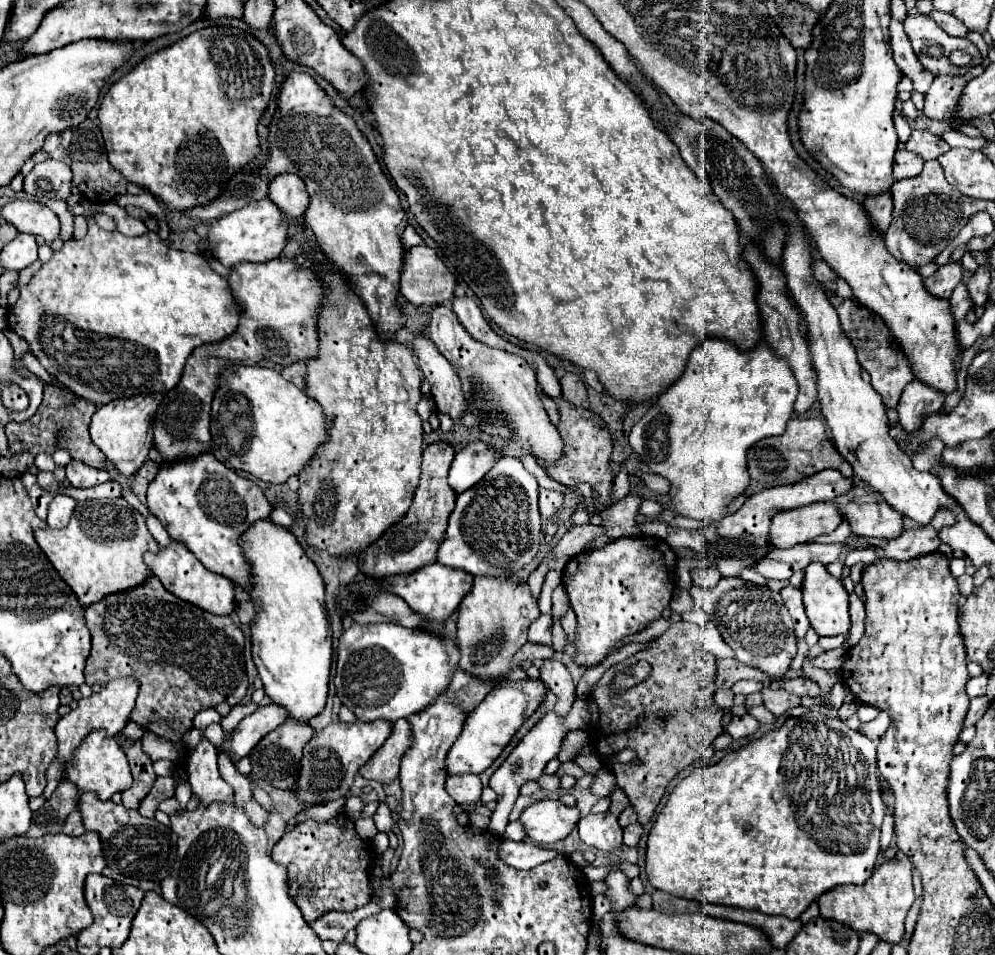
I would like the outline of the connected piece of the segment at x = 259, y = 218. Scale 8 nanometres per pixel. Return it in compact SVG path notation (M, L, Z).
M259 200L247 204L239 212L231 212L229 216L221 216L209 224L207 248L209 252L227 268L235 268L239 262L269 262L279 258L281 250L287 244L287 218L279 208L269 200Z

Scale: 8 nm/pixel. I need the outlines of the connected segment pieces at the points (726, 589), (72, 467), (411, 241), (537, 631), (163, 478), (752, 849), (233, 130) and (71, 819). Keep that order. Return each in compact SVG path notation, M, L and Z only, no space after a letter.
M721 578L715 588L701 588L693 584L689 592L695 606L703 608L715 622L723 640L733 648L735 658L741 664L759 668L771 676L781 676L789 670L789 664L797 652L797 640L793 634L791 616L779 592L741 578Z
M71 460L67 464L67 480L75 486L75 488L89 488L95 484L103 484L109 480L109 474L105 470L93 468L81 460Z
M407 226L407 228L405 228L405 232L403 232L403 238L401 238L401 240L403 240L405 250L407 250L407 248L413 248L415 244L421 244L421 242L423 242L423 240L421 240L421 236L419 236L411 226Z
M541 614L529 628L527 642L531 644L541 644L541 646L551 646L551 616Z
M205 454L197 460L159 466L159 474L147 490L147 508L159 518L169 536L183 542L203 566L233 580L243 592L253 590L251 564L245 560L239 542L245 530L257 520L269 518L273 510L257 484L221 464L213 454Z
M815 712L815 720L807 722L803 718L787 718L781 728L767 732L765 736L751 740L747 746L725 754L717 764L703 766L693 770L687 778L683 778L671 792L665 808L657 816L651 832L649 832L649 846L647 846L647 876L653 888L665 890L673 896L687 898L687 900L703 900L711 904L725 904L737 906L745 910L759 910L763 914L787 916L797 918L801 912L809 908L813 900L817 900L825 890L839 886L839 884L863 884L873 868L879 854L879 838L881 838L881 822L885 818L887 806L883 802L881 784L877 778L877 756L875 744L859 734L857 730L849 728L839 718L827 718Z
M211 24L149 54L107 90L99 106L97 118L109 162L129 182L151 190L169 210L207 204L221 192L233 172L259 154L257 124L269 104L273 78L269 48L235 26Z
M73 810L73 812L67 816L65 824L63 824L63 834L81 836L83 832L85 832L85 828L83 828L83 824L81 824L81 814L79 814L77 810Z

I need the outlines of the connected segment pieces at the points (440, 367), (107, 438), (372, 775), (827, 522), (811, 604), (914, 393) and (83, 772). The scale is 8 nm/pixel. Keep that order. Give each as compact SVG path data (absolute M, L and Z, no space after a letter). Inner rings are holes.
M415 336L411 346L425 380L431 384L431 396L437 410L449 414L451 420L459 420L465 414L465 396L455 368L445 360L445 356L441 356L441 352L437 352L435 344L427 336Z
M135 396L113 400L99 406L91 418L91 440L105 454L107 462L123 476L133 476L145 464L149 450L153 446L151 416L159 404L159 396Z
M397 720L391 728L391 736L359 772L369 780L389 784L399 776L399 764L403 754L411 748L411 738L413 738L413 732L409 722Z
M833 502L809 504L809 508L793 508L773 516L769 544L773 548L791 548L795 544L811 542L819 534L829 534L841 524L841 514Z
M813 562L805 568L805 580L803 580L803 604L807 618L813 626L813 630L819 636L847 636L851 628L851 618L849 618L849 602L847 602L847 590L843 588L841 580L833 578L821 562Z
M915 378L909 386L905 386L899 406L897 406L903 428L907 432L913 432L913 428L917 428L917 424L921 424L921 416L925 416L929 412L937 412L943 406L943 402L945 402L943 392L939 392L939 390L931 388L929 384L921 382L919 378Z
M93 730L85 736L85 740L75 748L71 762L67 764L65 776L79 786L81 792L95 792L101 800L109 800L115 792L123 792L131 784L129 762L115 738L109 738L105 730Z

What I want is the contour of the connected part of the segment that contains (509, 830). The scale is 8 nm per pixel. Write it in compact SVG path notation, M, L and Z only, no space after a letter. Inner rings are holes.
M519 820L510 821L508 823L504 832L505 839L507 838L509 840L519 842L522 841L525 837L525 829Z

